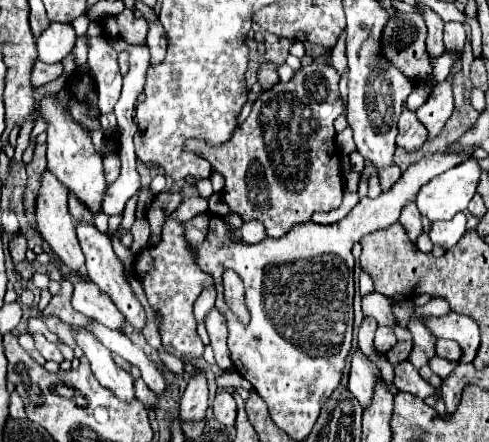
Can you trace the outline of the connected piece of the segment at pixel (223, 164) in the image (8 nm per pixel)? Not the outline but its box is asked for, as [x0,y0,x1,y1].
[184,56,342,238]

